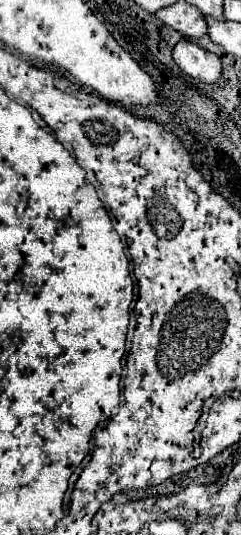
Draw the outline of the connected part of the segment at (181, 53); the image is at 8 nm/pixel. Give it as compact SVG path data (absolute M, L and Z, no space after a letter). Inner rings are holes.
M185 38L173 48L173 60L185 74L207 84L217 82L223 74L223 64L215 54L203 50L201 46Z

